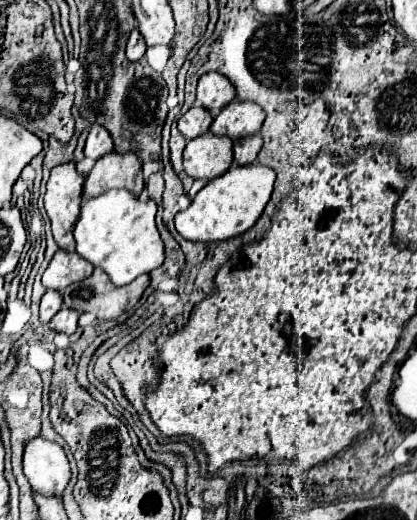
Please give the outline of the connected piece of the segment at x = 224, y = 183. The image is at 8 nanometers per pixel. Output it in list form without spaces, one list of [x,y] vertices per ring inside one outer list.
[[[261,164],[231,166],[221,178],[211,180],[191,202],[185,212],[175,216],[177,232],[191,242],[221,242],[245,234],[261,216],[269,202],[275,182],[275,172]]]

